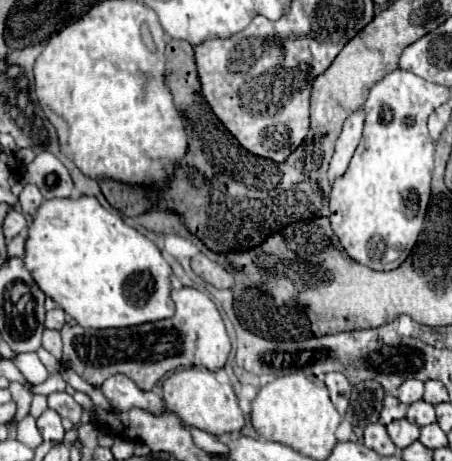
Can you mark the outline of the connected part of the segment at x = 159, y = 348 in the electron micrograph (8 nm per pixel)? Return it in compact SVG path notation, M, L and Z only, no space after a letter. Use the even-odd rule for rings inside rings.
M182 287L182 289L172 289L172 301L174 301L174 305L176 305L176 311L174 311L174 315L170 317L170 319L160 319L160 321L152 321L152 323L142 323L142 325L136 325L136 327L124 327L124 329L84 329L84 327L80 327L74 319L70 319L68 317L68 321L66 321L66 325L62 327L62 341L64 341L64 357L62 357L62 361L70 367L70 369L74 369L86 383L90 383L90 385L94 385L94 387L100 387L108 377L112 377L112 375L116 375L116 373L124 373L124 375L128 375L140 389L152 389L168 371L174 371L174 369L178 369L178 367L190 367L190 365L196 365L196 367L206 367L206 369L210 369L210 371L214 371L214 369L220 369L220 367L224 367L224 363L226 363L226 359L228 359L228 353L230 353L230 339L228 339L228 333L226 333L226 327L224 327L224 323L222 323L222 317L220 317L220 323L218 323L218 309L216 309L216 305L210 301L210 297L206 295L206 293L202 293L200 289L194 289L194 287Z

